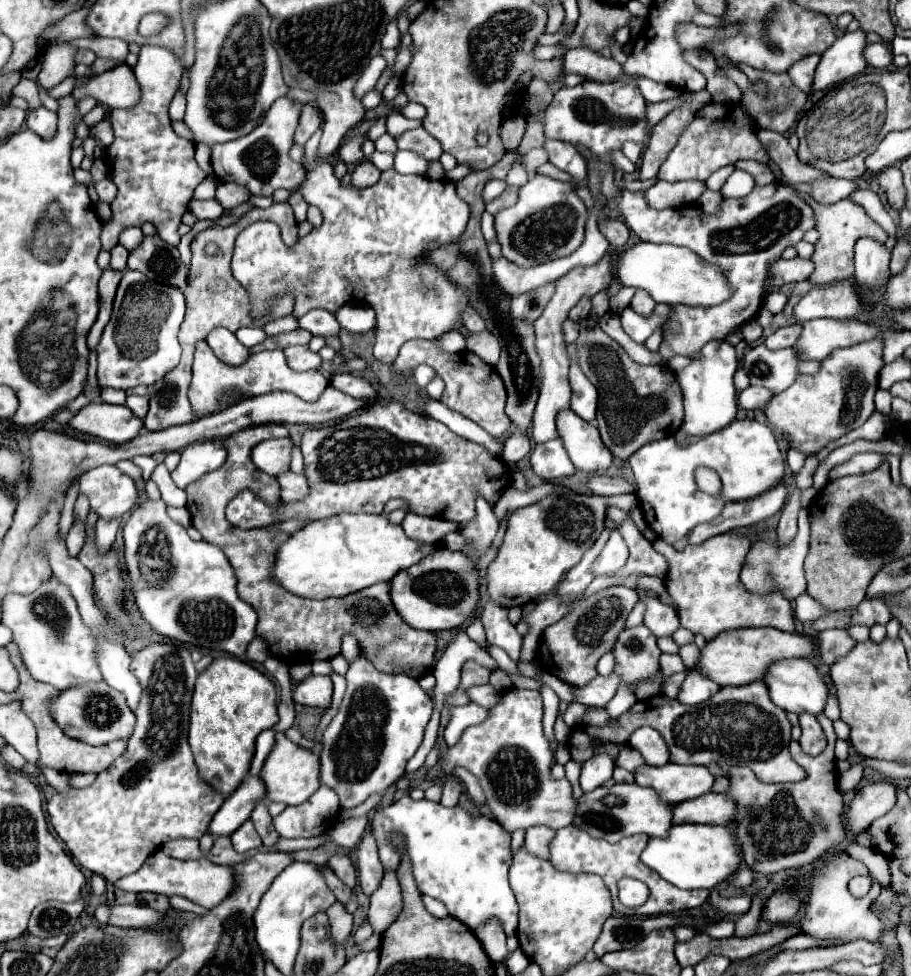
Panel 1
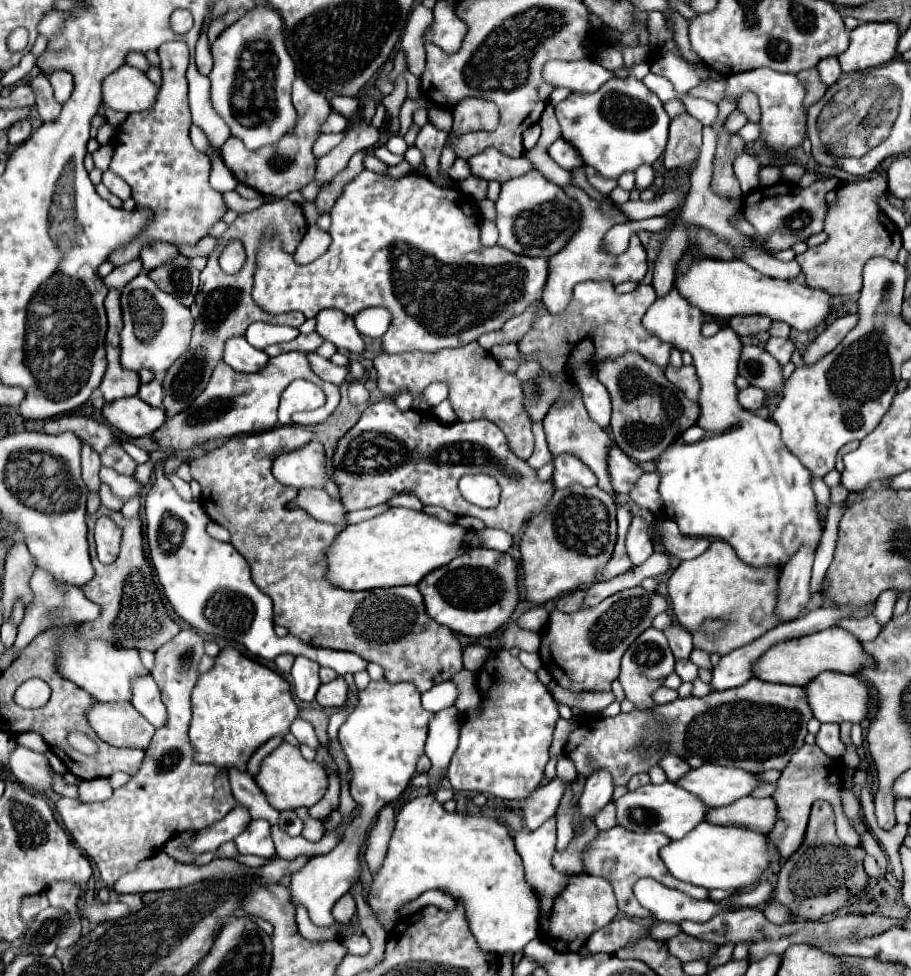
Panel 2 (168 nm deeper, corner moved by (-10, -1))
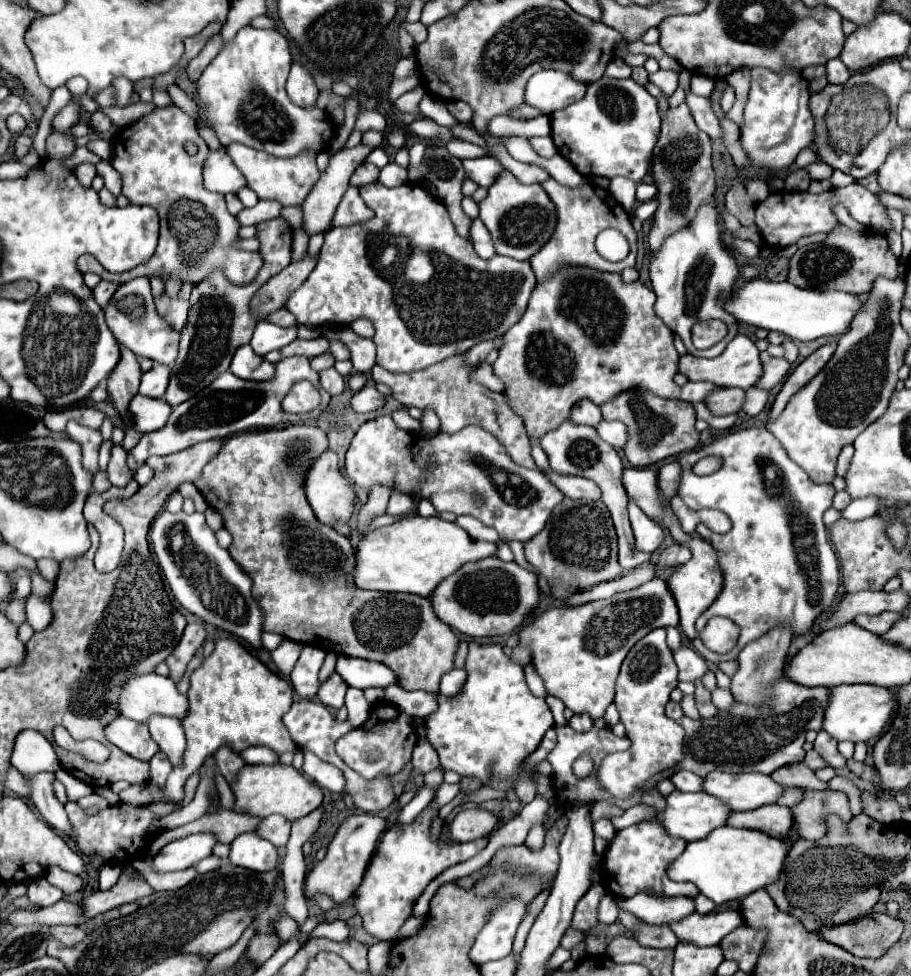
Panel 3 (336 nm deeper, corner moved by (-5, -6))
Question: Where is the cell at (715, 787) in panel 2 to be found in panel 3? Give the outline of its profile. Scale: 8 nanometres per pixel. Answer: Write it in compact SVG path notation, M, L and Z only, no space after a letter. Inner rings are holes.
M713 772L703 778L703 792L721 798L731 810L755 810L757 806L773 804L783 786L765 774L721 774Z

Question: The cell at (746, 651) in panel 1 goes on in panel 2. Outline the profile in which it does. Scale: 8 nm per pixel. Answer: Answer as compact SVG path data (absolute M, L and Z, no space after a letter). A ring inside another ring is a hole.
M830 627L826 631L818 631L814 635L806 635L802 639L782 641L770 647L754 665L754 677L770 683L786 683L806 687L818 673L838 671L846 675L856 675L866 667L874 667L874 659L864 651L862 643L842 627Z

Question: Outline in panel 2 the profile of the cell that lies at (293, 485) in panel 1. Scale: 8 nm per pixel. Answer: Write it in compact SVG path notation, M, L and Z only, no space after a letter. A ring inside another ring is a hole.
M318 489L300 491L296 505L306 509L314 519L336 525L340 531L348 527L346 509L342 509L340 501L332 501L326 491L318 491Z

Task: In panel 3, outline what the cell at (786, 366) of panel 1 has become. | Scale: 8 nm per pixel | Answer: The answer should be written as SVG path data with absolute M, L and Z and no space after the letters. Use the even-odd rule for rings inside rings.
M737 334L729 346L725 348L725 352L713 360L707 360L707 358L693 358L691 354L685 354L679 358L679 372L685 374L689 380L693 382L699 382L699 380L705 380L705 382L713 382L717 386L737 386L737 388L751 388L759 382L761 378L761 360L759 360L759 350L755 346L755 342L745 336L745 334Z

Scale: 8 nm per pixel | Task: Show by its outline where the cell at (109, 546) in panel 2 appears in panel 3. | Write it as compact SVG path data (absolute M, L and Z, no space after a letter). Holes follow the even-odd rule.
M131 480L125 488L111 486L105 492L93 492L85 502L85 518L89 518L89 522L97 528L101 536L101 542L95 554L95 568L99 572L115 570L121 560L121 552L123 552L123 530L117 522L113 522L111 516L103 512L103 504L113 498L127 500L131 494L135 494L139 487L135 480Z

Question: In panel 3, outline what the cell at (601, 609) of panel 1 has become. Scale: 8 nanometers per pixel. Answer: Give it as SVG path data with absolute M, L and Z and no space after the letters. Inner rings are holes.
M653 578L635 590L619 592L607 600L589 602L577 608L565 608L565 606L551 608L539 614L531 624L523 626L519 638L521 644L531 648L531 658L533 658L531 664L535 666L537 674L543 678L547 692L557 696L575 714L585 712L593 720L597 720L605 714L607 706L613 702L619 666L625 660L631 646L639 642L645 634L661 626L677 626L677 606L673 602L673 596L669 594L669 588L665 586L665 580Z

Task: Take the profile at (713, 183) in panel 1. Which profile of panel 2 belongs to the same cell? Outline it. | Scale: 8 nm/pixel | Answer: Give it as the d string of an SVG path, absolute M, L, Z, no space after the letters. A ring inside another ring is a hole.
M748 153L738 155L738 159L734 161L734 173L744 193L752 193L758 187L758 171L760 171L760 163Z

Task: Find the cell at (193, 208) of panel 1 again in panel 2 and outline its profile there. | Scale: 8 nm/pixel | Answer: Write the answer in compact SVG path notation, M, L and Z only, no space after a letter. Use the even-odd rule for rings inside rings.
M230 191L230 193L224 195L224 201L226 201L228 209L232 209L232 211L236 211L236 213L248 213L248 211L252 211L254 207L260 207L260 205L264 203L264 197L258 197L258 199L250 201L250 199L240 197L236 191Z

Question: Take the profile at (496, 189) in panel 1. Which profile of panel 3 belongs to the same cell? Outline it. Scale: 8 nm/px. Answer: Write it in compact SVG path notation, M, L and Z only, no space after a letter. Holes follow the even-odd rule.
M493 156L463 160L463 166L467 172L467 178L471 178L473 182L477 182L483 188L489 188L499 178L499 174L503 172L503 166Z

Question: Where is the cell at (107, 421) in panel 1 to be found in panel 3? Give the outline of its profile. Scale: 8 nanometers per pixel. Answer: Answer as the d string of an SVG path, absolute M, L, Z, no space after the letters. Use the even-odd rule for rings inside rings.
M137 394L131 402L129 402L129 414L133 418L133 428L139 430L141 434L147 432L155 432L161 426L165 426L171 408L167 402L163 400L155 400L155 398L145 398L141 394Z

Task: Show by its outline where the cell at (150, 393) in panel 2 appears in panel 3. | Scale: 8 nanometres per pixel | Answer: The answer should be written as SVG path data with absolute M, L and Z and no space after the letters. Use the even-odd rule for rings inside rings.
M153 366L149 372L143 374L139 394L149 398L163 398L169 382L169 366Z

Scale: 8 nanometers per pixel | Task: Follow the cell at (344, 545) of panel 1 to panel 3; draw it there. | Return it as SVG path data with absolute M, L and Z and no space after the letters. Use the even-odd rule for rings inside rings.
M409 516L399 518L389 526L381 526L363 534L355 548L355 570L353 580L363 590L377 592L407 592L417 596L431 596L433 588L453 574L461 564L475 562L495 554L495 544L471 540L471 536L441 518Z

